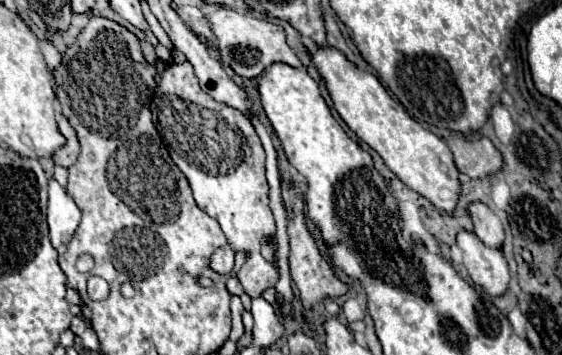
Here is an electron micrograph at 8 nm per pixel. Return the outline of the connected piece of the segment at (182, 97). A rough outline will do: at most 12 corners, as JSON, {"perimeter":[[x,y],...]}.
{"perimeter":[[190,61],[150,109],[196,205],[248,255],[258,297],[276,265],[264,149],[240,111],[202,93]]}

